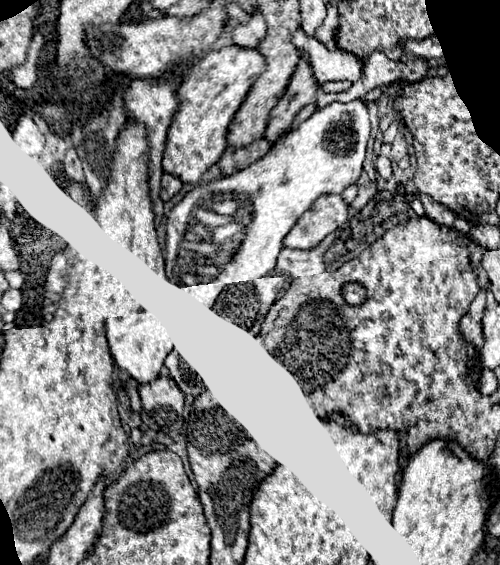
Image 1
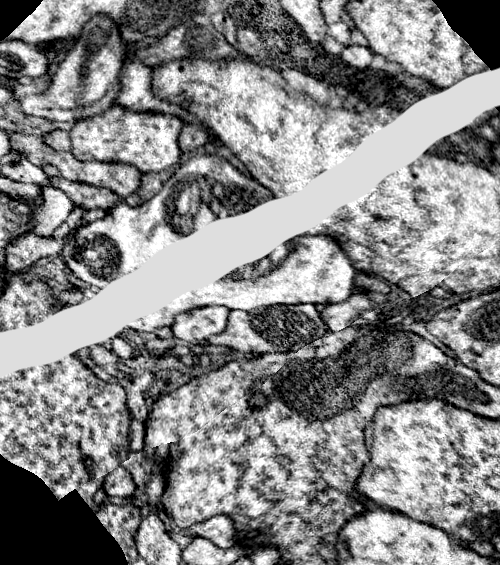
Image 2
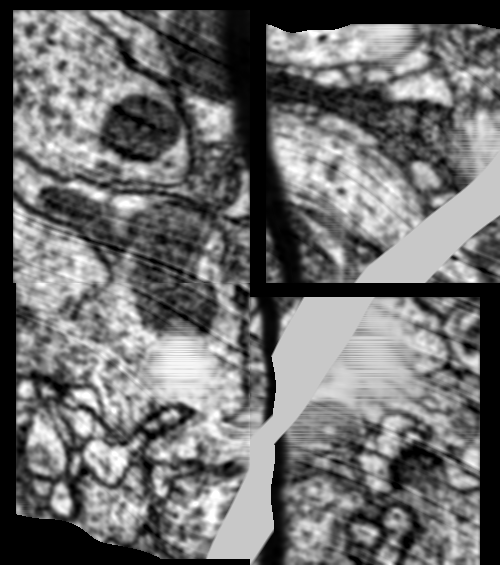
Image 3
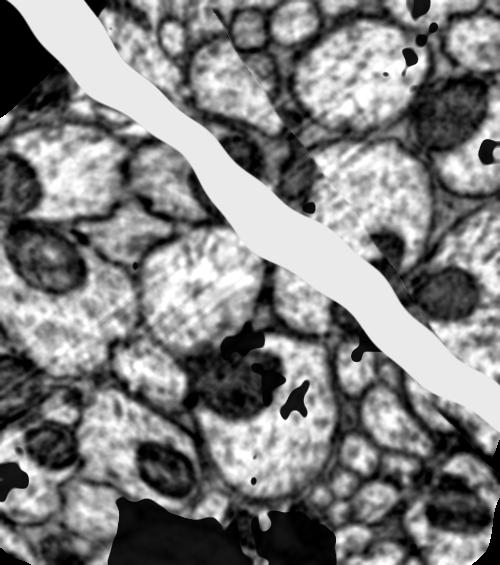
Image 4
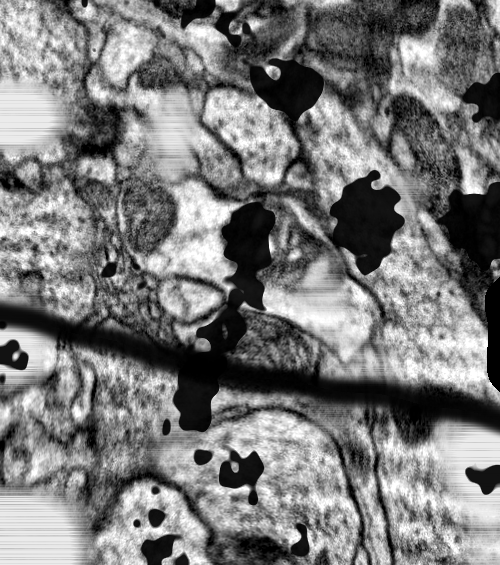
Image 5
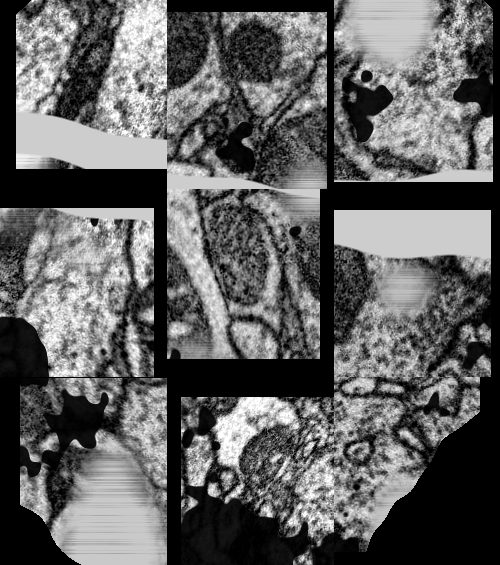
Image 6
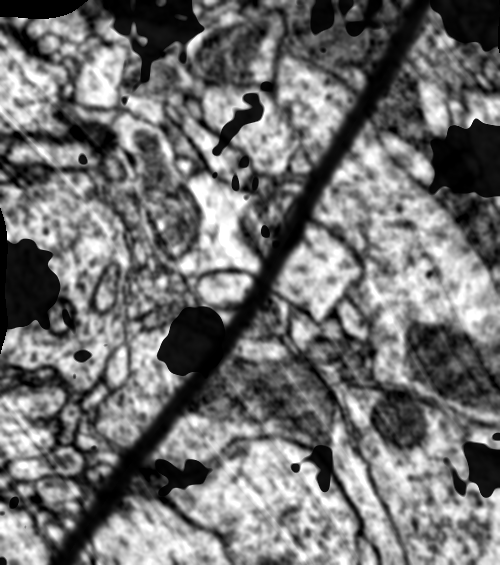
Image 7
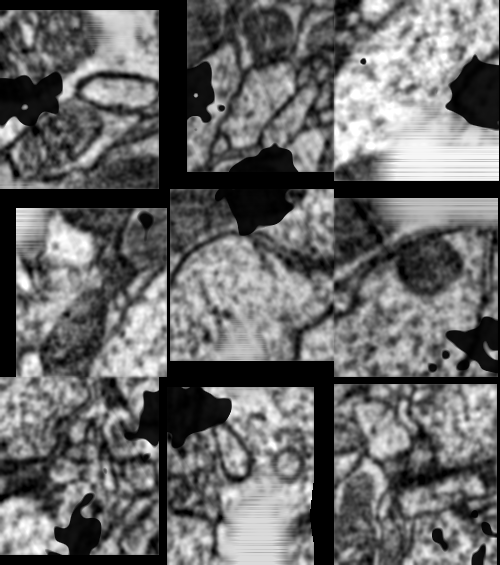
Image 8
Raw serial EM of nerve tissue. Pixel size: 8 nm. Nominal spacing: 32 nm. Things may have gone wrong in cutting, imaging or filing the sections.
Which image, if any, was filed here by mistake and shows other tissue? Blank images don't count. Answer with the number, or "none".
4

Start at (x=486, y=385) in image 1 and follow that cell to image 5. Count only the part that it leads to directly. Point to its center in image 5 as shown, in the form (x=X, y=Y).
(x=75, y=486)

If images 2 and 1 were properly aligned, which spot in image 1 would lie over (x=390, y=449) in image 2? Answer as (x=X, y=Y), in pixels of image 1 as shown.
(x=346, y=451)

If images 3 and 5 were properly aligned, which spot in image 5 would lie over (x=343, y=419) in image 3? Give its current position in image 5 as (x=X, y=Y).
(x=154, y=200)

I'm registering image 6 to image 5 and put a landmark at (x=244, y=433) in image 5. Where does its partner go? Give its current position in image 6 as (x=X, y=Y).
(x=398, y=140)

